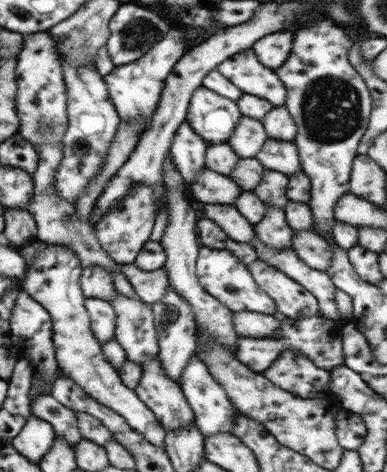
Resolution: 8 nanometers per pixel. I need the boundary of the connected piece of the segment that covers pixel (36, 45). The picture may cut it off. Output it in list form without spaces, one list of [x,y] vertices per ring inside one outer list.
[[[49,31],[25,35],[25,45],[19,54],[16,71],[18,78],[16,109],[20,119],[20,129],[17,133],[36,149],[47,143],[61,143],[68,124],[65,93],[67,87],[56,48],[56,39]]]

